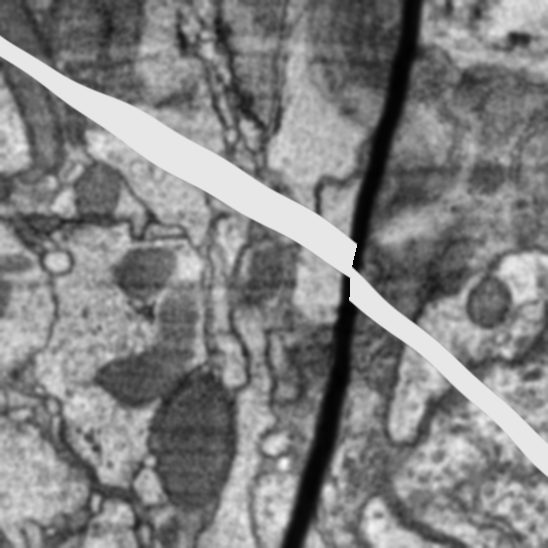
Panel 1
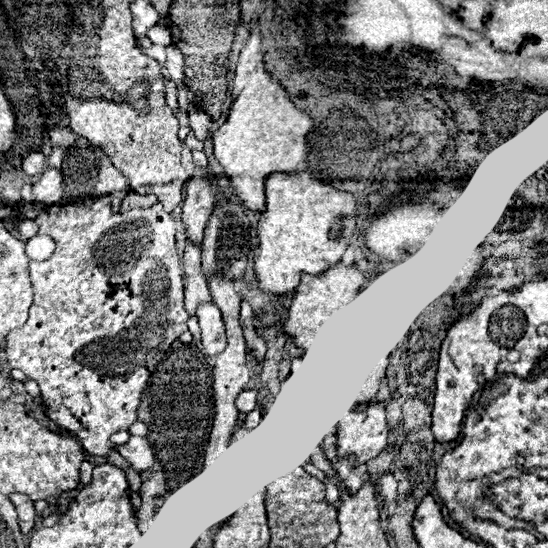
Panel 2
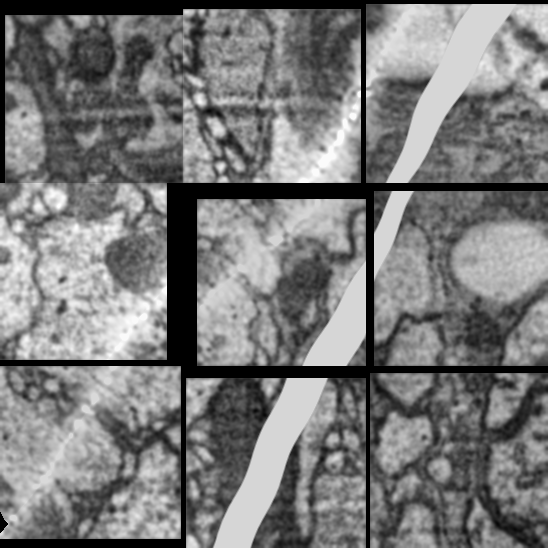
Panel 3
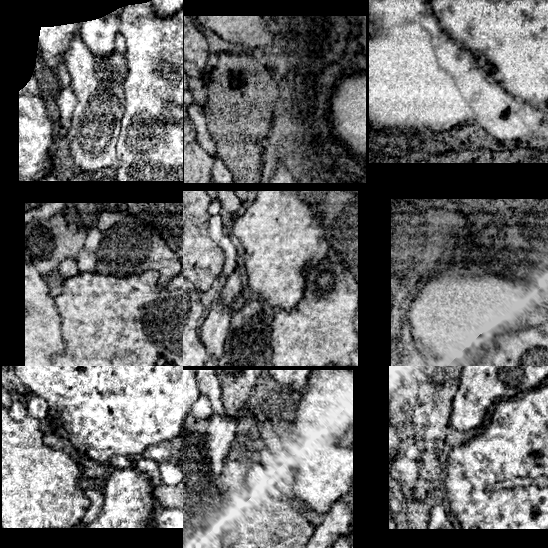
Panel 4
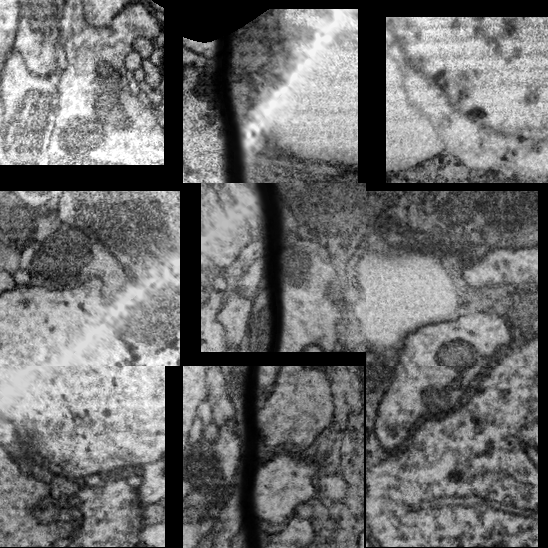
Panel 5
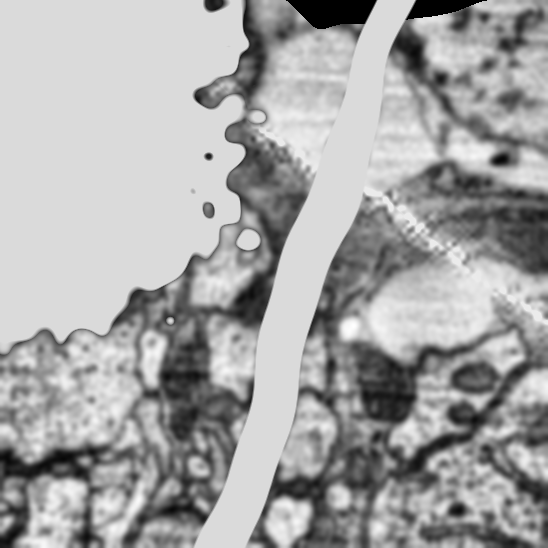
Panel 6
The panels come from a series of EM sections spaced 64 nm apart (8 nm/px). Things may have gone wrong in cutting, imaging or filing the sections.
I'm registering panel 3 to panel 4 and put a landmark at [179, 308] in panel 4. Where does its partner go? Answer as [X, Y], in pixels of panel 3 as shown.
[148, 248]

